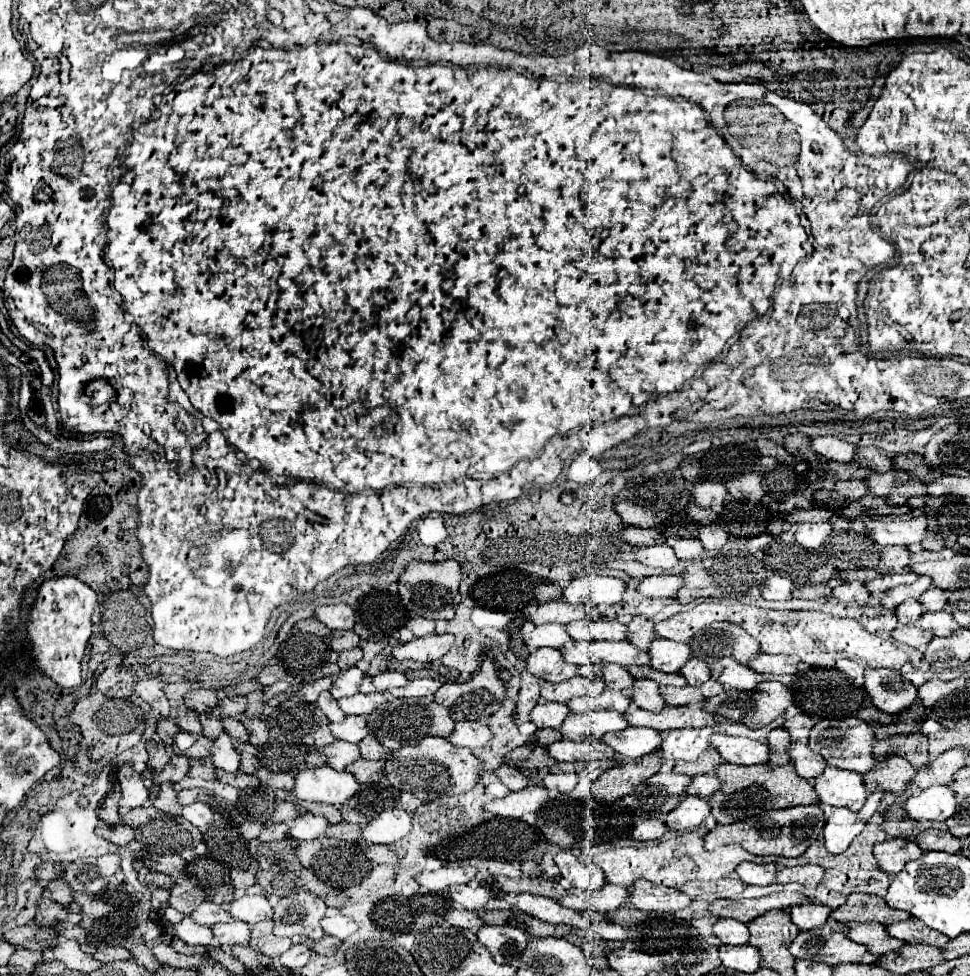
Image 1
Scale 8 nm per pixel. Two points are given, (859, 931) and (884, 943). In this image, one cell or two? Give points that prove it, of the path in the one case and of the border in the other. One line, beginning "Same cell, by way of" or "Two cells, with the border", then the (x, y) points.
Same cell, by way of (872, 941)

